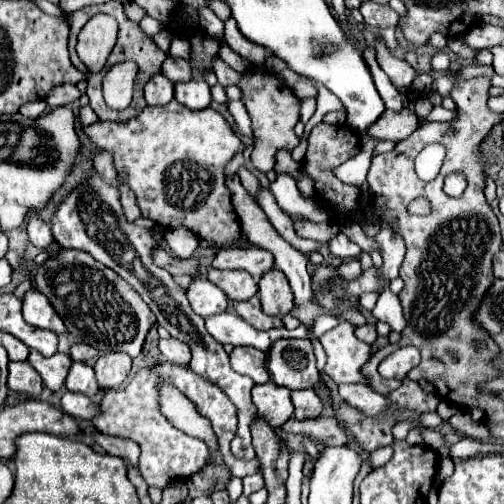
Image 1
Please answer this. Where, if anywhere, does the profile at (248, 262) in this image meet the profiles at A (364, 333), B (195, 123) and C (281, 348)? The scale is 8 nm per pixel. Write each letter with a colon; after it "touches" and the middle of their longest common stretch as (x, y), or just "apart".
A: apart
B: touches (227, 246)
C: apart

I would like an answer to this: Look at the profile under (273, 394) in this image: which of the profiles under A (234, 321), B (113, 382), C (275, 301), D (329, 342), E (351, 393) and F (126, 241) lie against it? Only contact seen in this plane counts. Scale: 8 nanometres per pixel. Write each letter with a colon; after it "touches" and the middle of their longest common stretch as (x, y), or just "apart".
A: apart
B: apart
C: apart
D: apart
E: apart
F: touches (251, 400)

